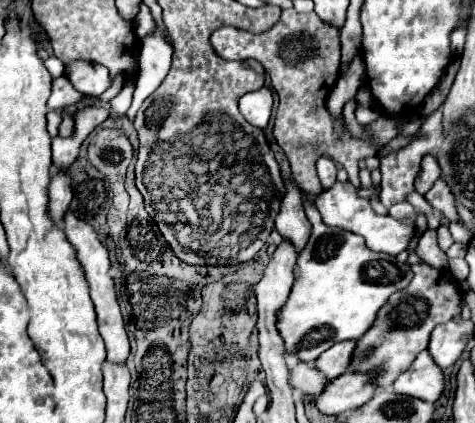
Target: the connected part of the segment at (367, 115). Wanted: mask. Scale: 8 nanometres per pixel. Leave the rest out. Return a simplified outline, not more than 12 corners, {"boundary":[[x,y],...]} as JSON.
{"boundary":[[357,105],[357,121],[363,125],[379,118],[370,106]]}

